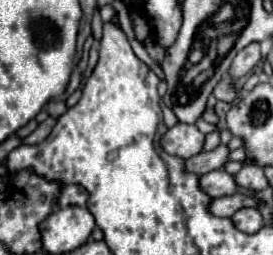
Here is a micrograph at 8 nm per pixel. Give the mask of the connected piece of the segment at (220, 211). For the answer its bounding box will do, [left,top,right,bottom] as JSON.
[209,193,257,217]

